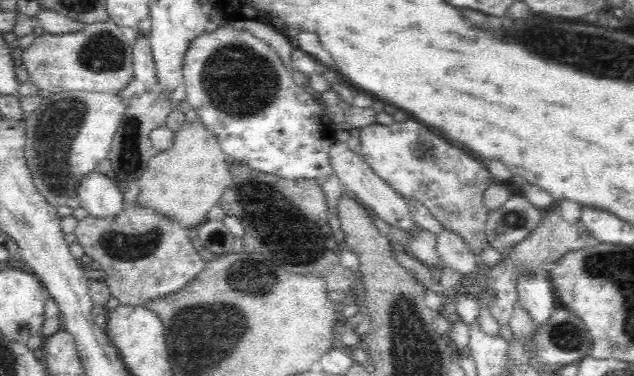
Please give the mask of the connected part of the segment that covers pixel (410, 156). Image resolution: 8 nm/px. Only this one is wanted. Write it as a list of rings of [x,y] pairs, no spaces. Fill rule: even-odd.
[[[410,117],[398,118],[391,126],[382,126],[380,124],[370,124],[359,131],[361,150],[359,155],[370,165],[376,176],[386,181],[398,194],[406,200],[412,199],[418,201],[430,211],[430,214],[436,219],[444,229],[452,231],[462,237],[466,247],[478,258],[482,256],[485,246],[488,245],[485,235],[485,222],[488,209],[483,203],[484,191],[495,183],[494,178],[486,167],[486,163],[474,158],[464,150],[448,143],[442,136],[420,122],[414,121]]]

